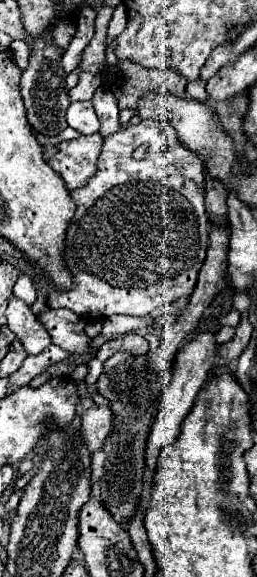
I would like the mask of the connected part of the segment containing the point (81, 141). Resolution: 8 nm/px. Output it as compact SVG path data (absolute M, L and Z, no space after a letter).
M80 135L74 141L62 141L58 145L58 153L48 161L54 171L66 181L68 191L84 187L86 181L96 173L96 161L102 149L102 137Z

